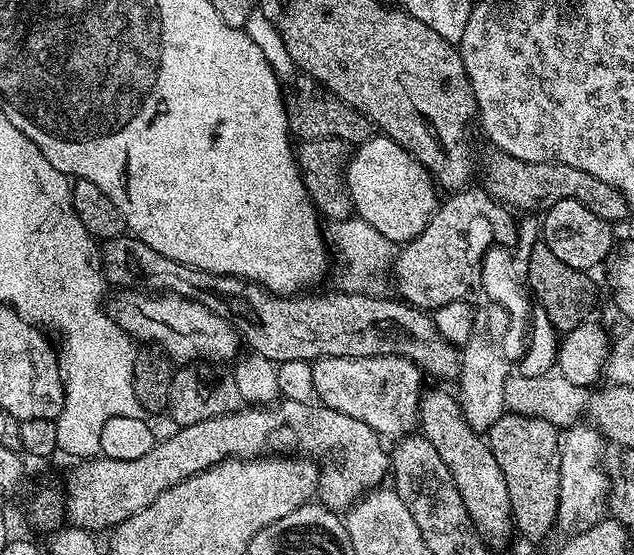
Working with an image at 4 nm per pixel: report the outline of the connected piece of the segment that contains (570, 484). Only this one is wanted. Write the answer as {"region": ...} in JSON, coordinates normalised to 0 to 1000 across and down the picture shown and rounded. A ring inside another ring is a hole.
{"region":[[[913,762],[899,768],[885,782],[886,818],[883,820],[883,914],[880,915],[879,951],[888,953],[893,964],[920,960],[927,957],[935,946],[946,942],[959,924],[959,852],[953,843],[953,814],[950,816],[950,798],[953,787],[935,764]]]}

